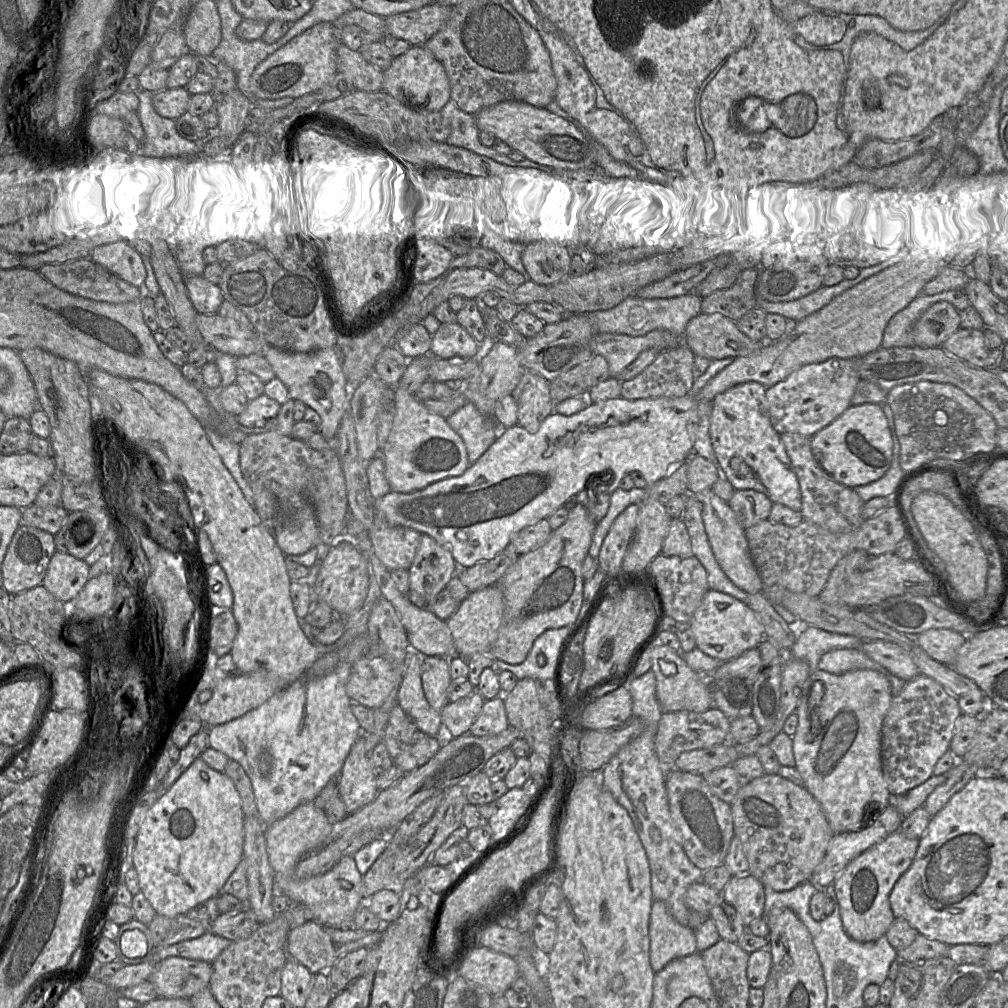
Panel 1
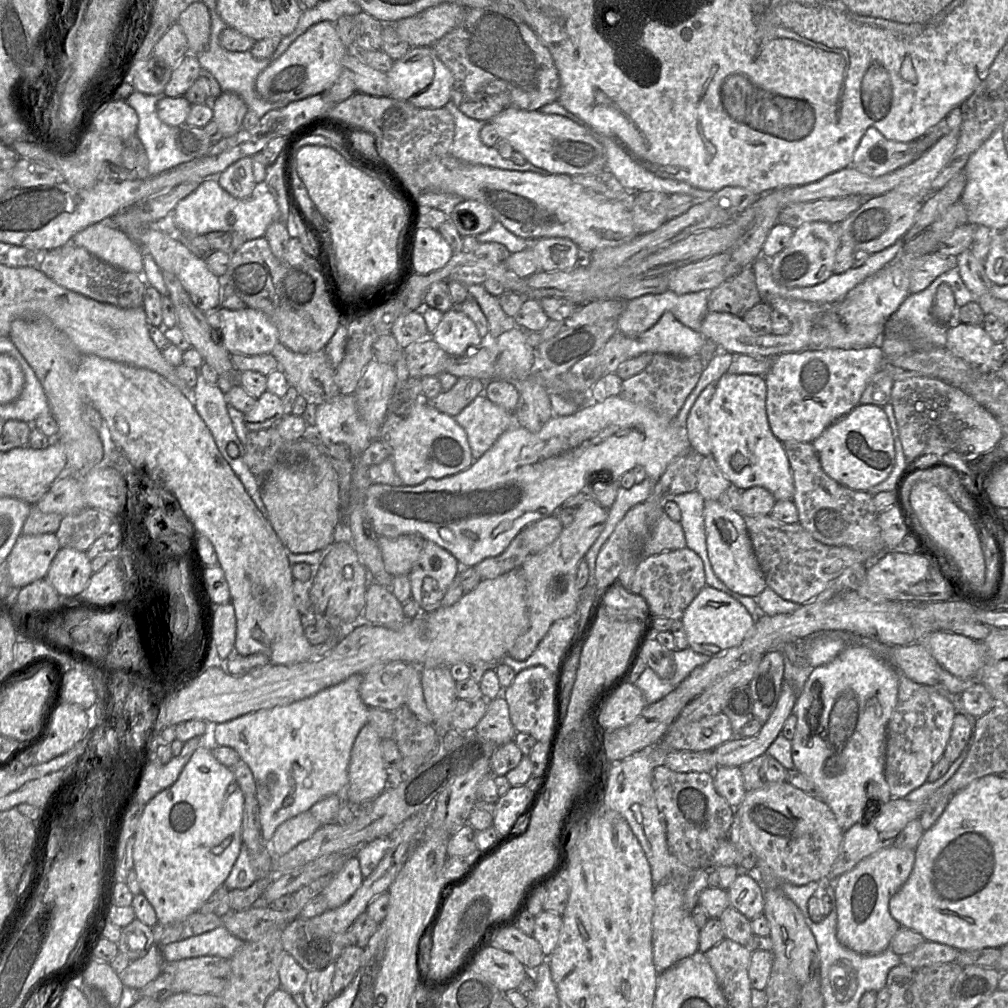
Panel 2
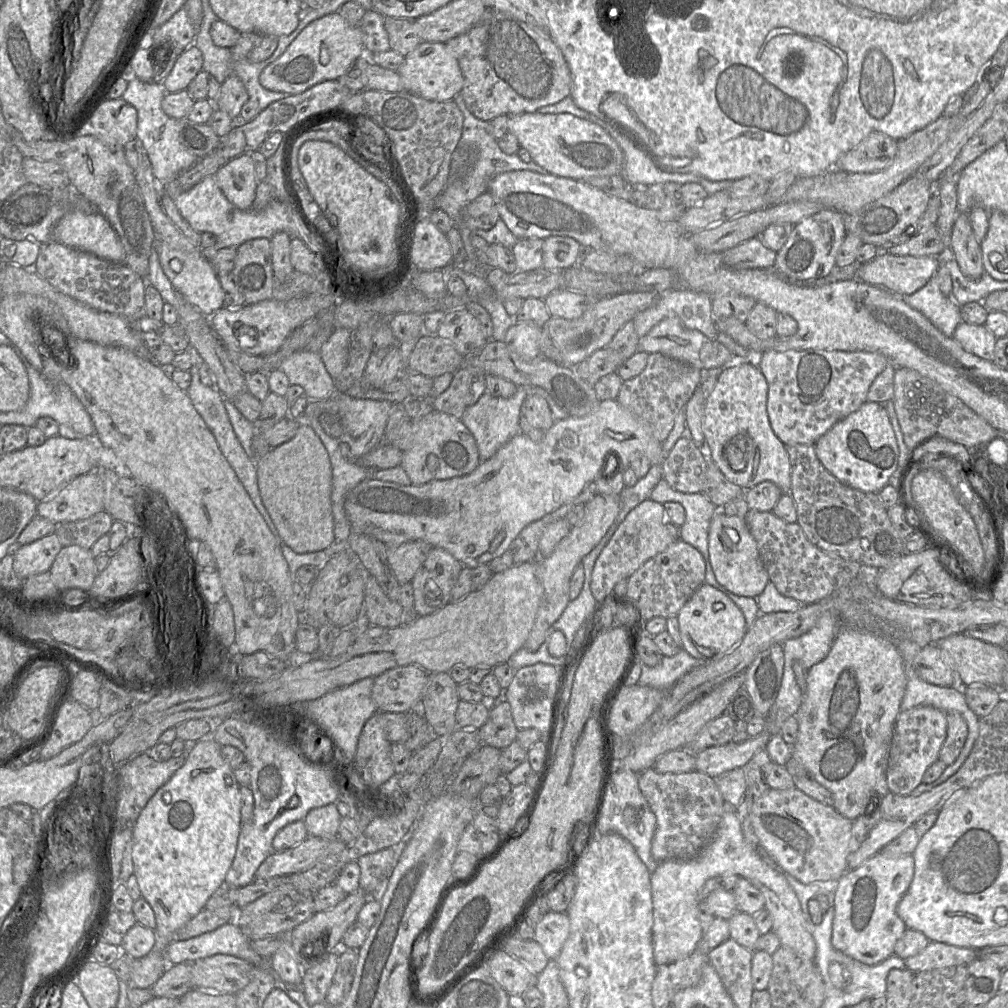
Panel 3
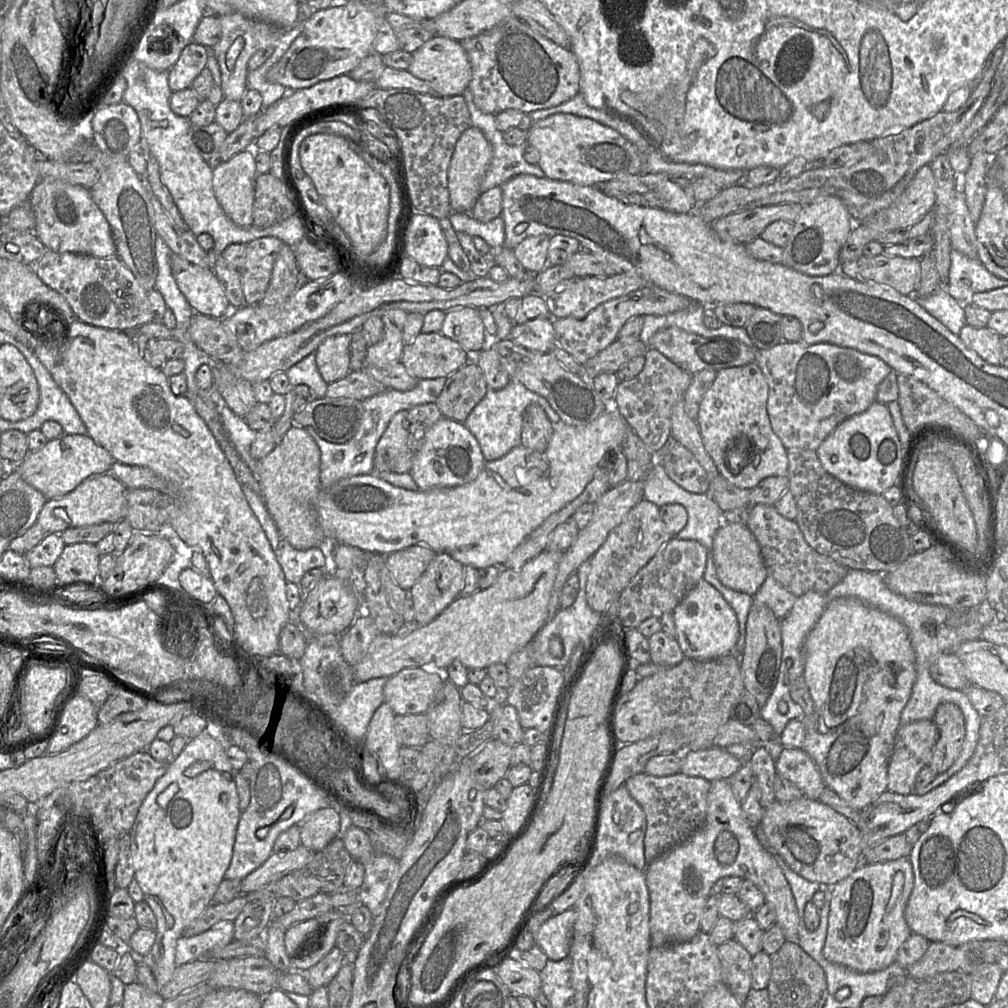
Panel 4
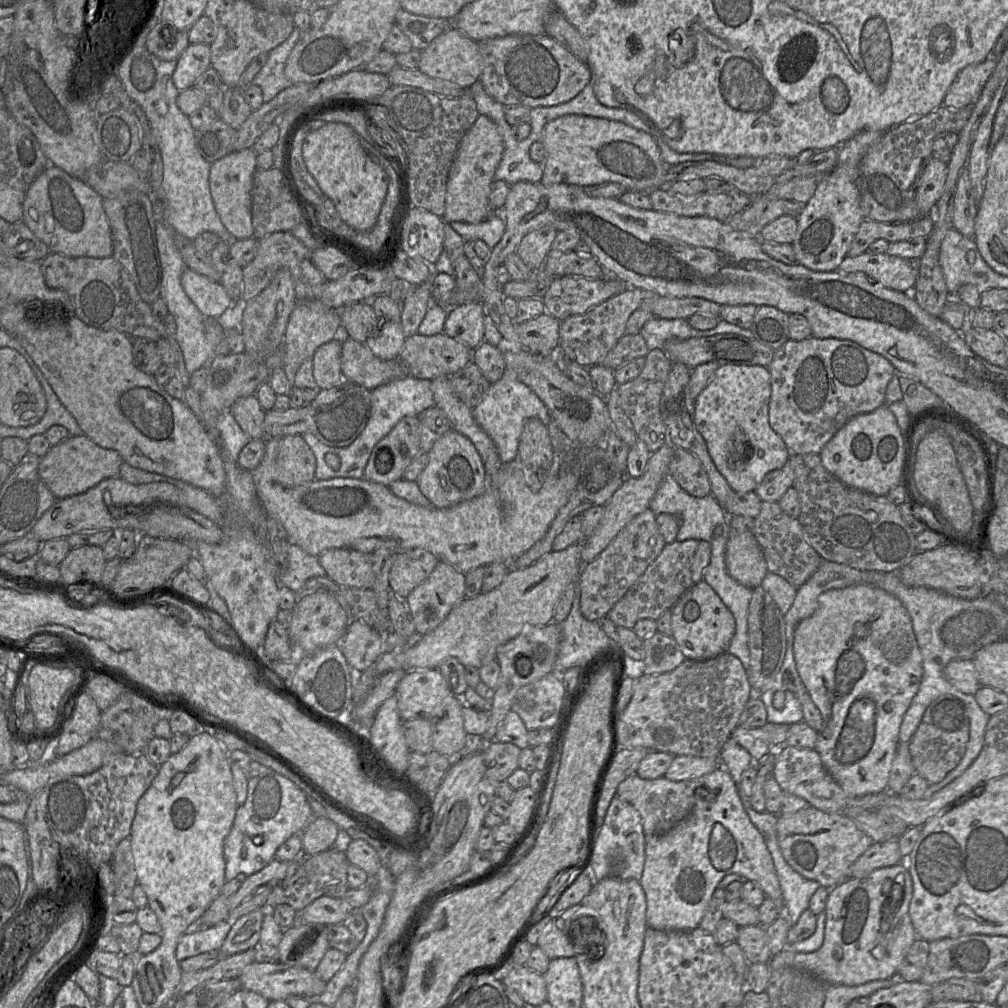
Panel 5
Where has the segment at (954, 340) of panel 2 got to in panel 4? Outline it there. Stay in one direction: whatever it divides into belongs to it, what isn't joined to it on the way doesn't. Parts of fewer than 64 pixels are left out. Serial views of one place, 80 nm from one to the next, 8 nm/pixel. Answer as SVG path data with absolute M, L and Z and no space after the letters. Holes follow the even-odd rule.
M963 326L958 334L964 345L991 365L1000 365L1001 336L988 327Z

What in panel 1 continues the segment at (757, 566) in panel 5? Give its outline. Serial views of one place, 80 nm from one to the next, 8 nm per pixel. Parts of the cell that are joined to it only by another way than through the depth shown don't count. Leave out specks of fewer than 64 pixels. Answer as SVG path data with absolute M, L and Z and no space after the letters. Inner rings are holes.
M705 489L695 494L703 504L702 520L713 555L726 576L747 594L761 593L764 584L752 560L745 530L739 525L728 503L721 500L712 490Z

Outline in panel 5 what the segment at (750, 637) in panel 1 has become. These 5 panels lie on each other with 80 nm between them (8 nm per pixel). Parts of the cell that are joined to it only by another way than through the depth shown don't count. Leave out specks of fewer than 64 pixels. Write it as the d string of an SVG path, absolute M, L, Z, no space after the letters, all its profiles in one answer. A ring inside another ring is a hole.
M702 579L678 599L671 609L671 636L686 659L708 660L727 652L735 633L735 620L716 592Z

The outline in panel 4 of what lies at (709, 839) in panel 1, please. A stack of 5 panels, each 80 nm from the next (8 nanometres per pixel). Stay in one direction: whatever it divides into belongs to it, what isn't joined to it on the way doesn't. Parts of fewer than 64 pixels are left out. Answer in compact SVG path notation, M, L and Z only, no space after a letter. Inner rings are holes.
M642 772L630 777L624 785L646 815L644 853L648 865L665 852L686 842L705 823L707 795L711 785L705 778L691 777L681 772L663 777Z

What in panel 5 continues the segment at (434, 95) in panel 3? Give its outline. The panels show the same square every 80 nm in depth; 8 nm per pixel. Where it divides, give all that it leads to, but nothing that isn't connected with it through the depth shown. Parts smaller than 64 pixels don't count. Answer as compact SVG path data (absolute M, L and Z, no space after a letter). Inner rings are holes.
M452 27L420 51L420 57L418 67L420 72L433 79L450 82L464 91L469 91L475 83L479 82L483 69L483 58L477 42Z

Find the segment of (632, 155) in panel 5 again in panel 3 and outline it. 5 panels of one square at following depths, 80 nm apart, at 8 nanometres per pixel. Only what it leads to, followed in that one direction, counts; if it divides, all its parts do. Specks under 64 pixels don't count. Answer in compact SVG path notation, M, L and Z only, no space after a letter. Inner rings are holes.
M533 112L512 115L508 132L517 137L520 147L529 152L533 162L551 175L584 181L622 173L624 153L618 143L601 126L572 114Z

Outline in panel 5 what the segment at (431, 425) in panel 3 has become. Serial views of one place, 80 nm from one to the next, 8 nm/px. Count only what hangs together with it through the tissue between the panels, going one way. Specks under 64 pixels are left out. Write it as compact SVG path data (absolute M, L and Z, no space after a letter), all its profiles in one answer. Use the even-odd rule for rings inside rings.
M453 428L439 436L427 453L428 465L415 481L433 507L443 509L472 499L486 488L483 461L469 438Z

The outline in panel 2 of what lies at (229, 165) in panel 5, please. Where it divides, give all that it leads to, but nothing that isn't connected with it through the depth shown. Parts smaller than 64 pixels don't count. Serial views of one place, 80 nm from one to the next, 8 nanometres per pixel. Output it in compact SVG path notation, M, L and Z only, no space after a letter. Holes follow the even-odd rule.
M246 156L228 166L220 173L221 187L236 198L250 198L256 187L252 162L253 158Z

